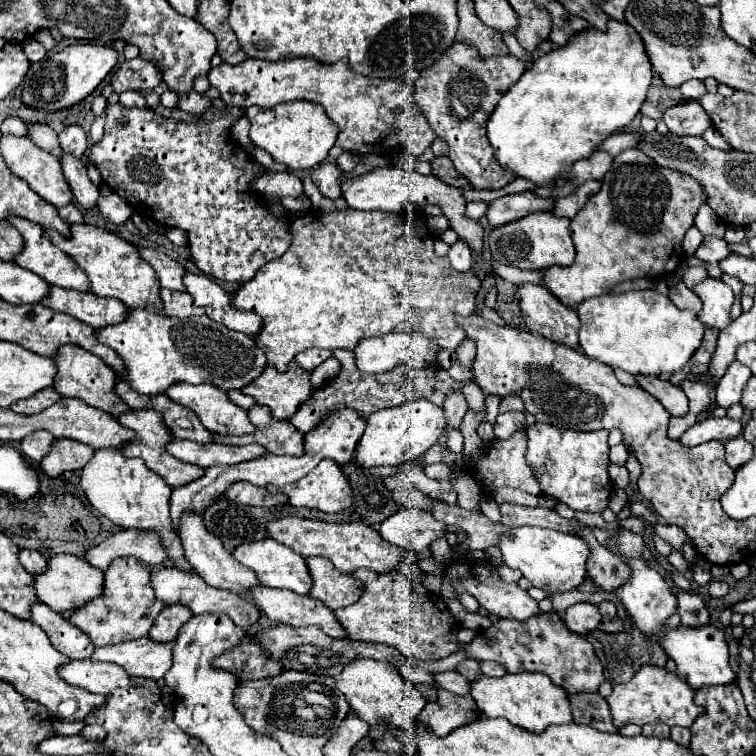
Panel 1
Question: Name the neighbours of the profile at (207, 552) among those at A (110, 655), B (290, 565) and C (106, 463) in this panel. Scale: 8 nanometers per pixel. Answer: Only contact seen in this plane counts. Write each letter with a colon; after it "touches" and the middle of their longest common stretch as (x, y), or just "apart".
A: apart
B: touches (246, 567)
C: touches (184, 554)

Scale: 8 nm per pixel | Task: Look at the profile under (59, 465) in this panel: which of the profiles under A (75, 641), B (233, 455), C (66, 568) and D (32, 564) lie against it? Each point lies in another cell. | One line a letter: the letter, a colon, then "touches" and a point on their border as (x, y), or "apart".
A: apart
B: apart
C: apart
D: apart

